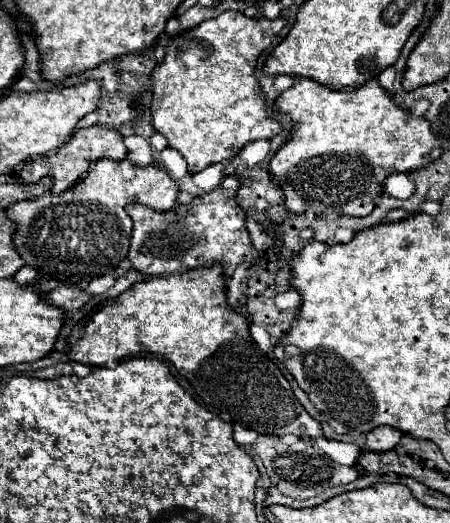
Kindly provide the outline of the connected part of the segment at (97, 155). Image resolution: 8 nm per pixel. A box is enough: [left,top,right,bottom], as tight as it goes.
[20,127,126,195]

